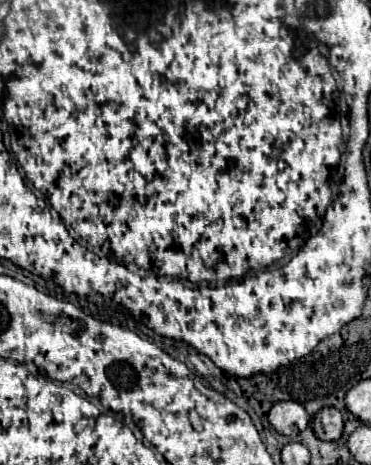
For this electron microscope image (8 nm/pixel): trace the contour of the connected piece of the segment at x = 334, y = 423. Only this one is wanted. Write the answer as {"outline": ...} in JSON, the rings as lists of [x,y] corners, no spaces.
{"outline":[[[336,407],[320,409],[318,415],[314,417],[314,433],[318,439],[336,441],[340,439],[342,431],[344,431],[344,417],[342,411],[338,411]]]}

